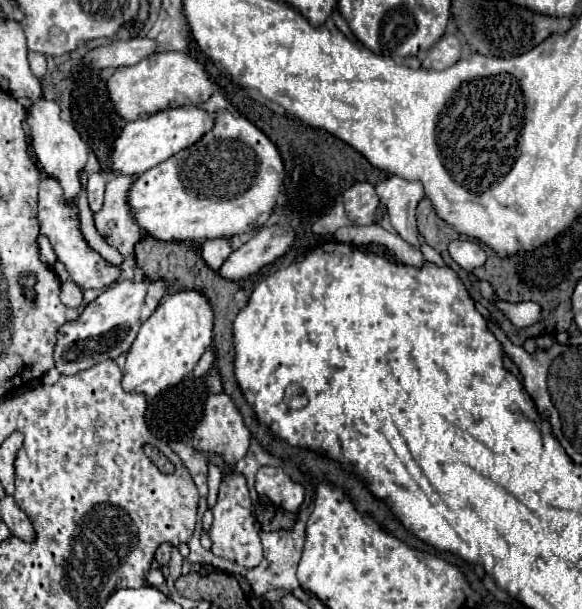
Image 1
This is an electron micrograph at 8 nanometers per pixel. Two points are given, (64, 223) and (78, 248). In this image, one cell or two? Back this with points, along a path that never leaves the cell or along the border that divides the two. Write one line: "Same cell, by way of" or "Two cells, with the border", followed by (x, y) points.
Same cell, by way of (67, 238)

